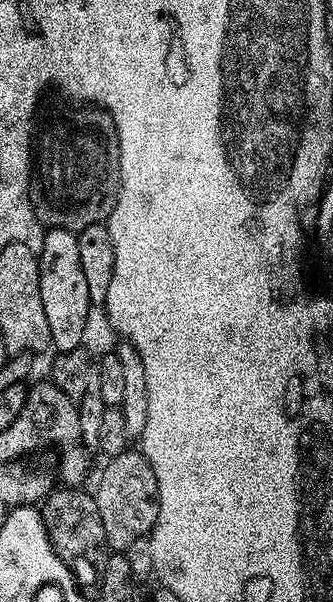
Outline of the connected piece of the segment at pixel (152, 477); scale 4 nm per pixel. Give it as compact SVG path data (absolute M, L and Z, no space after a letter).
M127 448L105 464L93 496L100 508L100 520L104 520L107 547L114 552L125 552L136 540L147 537L158 519L156 472L152 472L152 464L148 464L138 448Z

